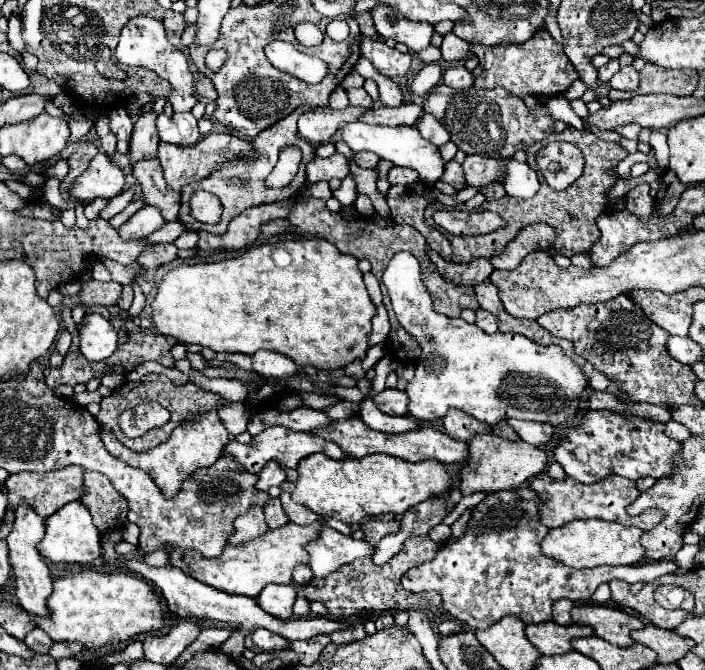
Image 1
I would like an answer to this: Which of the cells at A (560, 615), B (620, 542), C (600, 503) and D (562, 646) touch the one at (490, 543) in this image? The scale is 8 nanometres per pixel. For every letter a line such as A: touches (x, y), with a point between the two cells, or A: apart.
A: touches (559, 599)
B: touches (581, 568)
C: touches (538, 506)
D: touches (538, 623)

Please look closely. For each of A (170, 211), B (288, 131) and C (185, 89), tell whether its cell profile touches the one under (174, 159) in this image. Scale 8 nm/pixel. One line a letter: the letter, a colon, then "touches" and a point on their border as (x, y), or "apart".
A: touches (164, 178)
B: touches (221, 165)
C: apart

